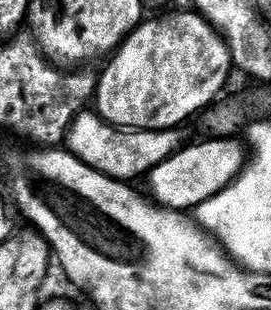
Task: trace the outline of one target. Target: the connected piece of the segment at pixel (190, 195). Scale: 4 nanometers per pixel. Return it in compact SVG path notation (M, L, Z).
M205 138L202 144L193 144L182 152L181 149L174 151L172 156L148 173L152 199L163 208L184 213L186 210L196 210L203 202L215 198L247 167L247 148L239 141L237 138Z

